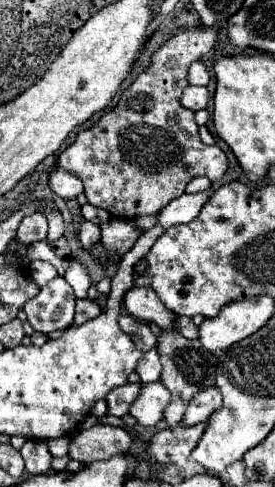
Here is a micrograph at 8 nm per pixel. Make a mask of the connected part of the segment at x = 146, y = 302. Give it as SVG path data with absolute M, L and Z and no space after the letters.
M133 286L125 292L123 296L125 308L129 310L131 316L141 318L145 322L155 322L161 330L175 330L175 318L171 310L165 308L165 304L159 300L159 296L147 288L147 286Z

